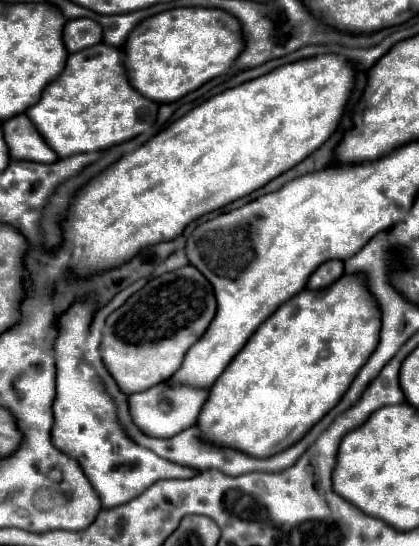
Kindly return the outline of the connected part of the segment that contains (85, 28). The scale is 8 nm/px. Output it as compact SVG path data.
M89 18L69 20L63 28L63 44L67 52L77 52L99 42L101 42L101 26Z

